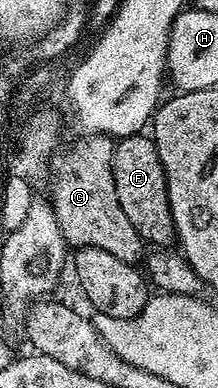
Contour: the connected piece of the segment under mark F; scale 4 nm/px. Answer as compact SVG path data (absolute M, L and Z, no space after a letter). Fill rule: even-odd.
M148 134L132 135L126 139L116 140L113 144L113 176L115 177L115 197L119 197L119 206L123 213L127 213L131 225L135 225L142 240L154 248L169 247L174 242L173 218L171 217L171 205L167 197L167 183L163 173L163 165L159 161L157 147Z

